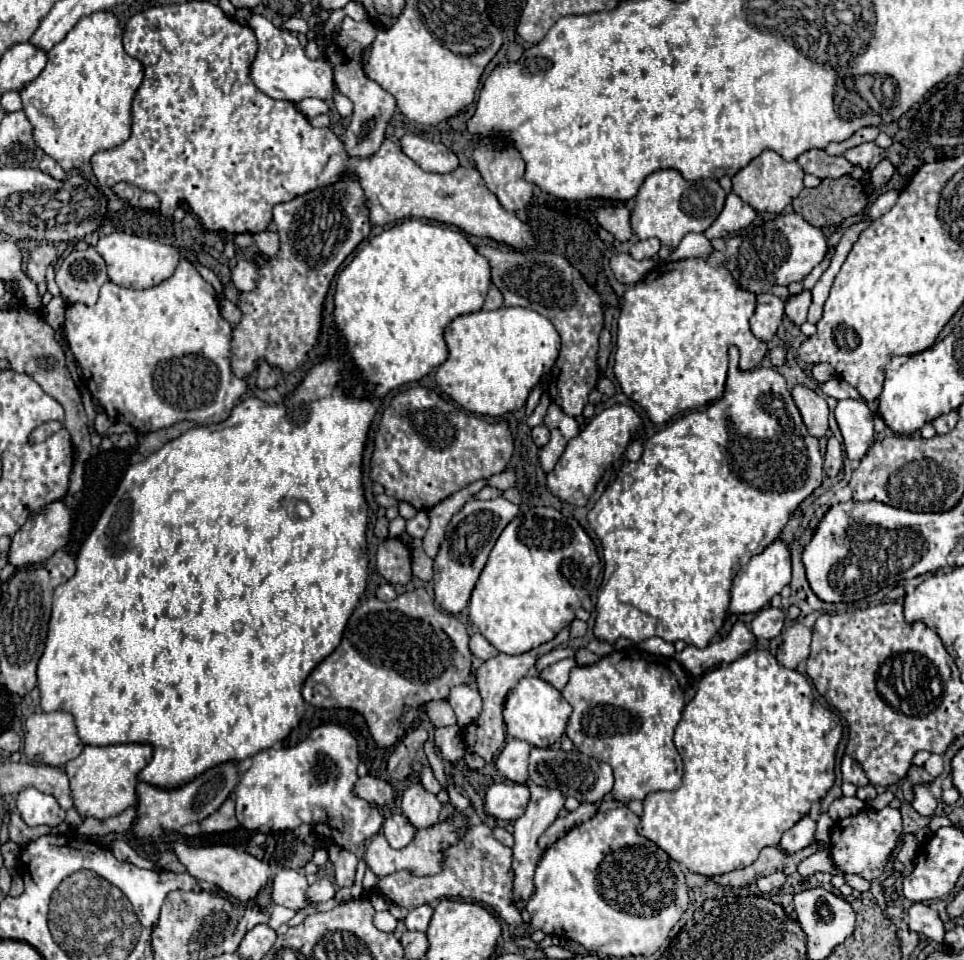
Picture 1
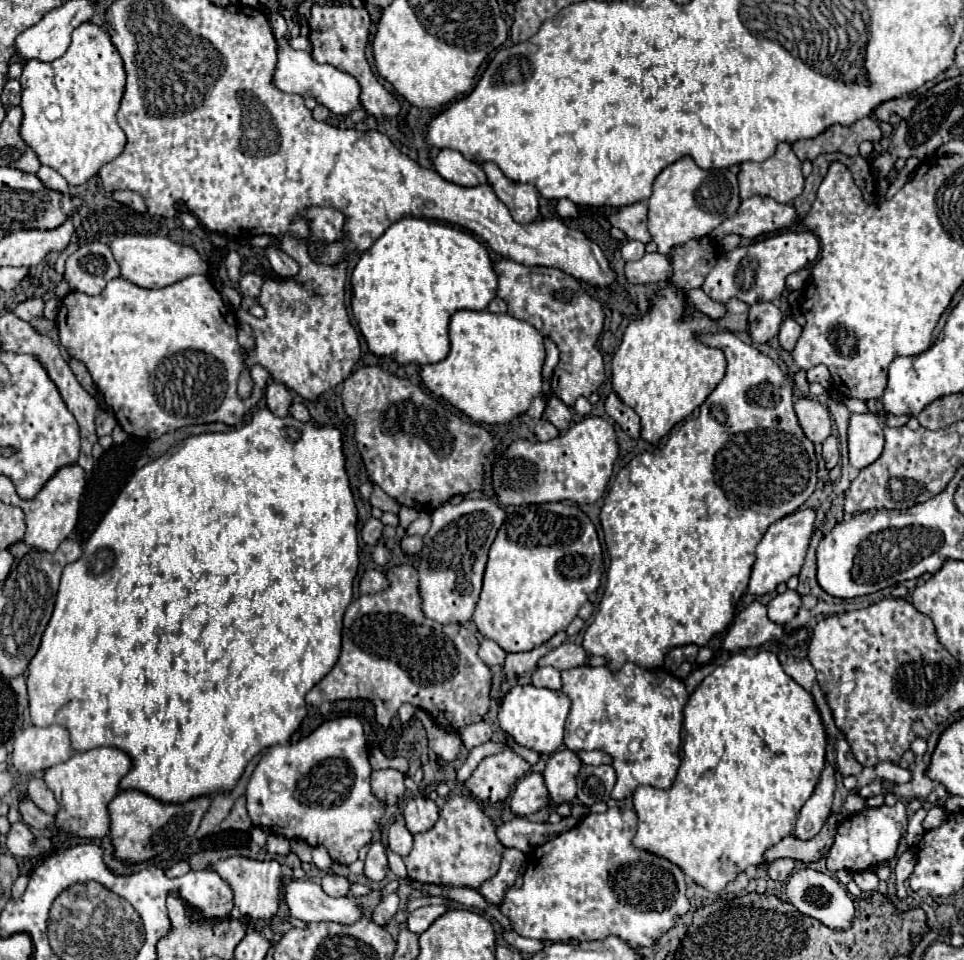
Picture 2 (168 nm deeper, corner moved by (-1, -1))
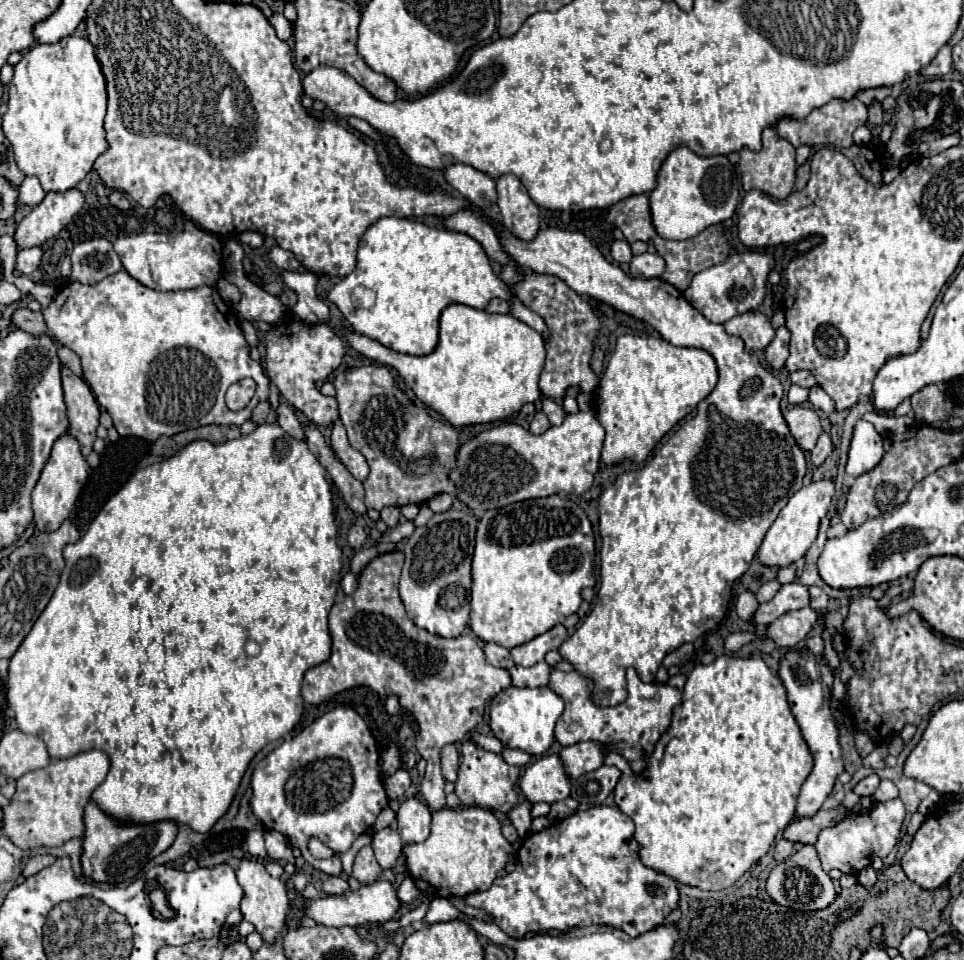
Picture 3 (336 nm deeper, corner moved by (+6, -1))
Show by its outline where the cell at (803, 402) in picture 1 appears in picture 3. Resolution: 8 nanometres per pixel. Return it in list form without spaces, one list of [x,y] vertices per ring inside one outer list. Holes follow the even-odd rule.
[[[794,405],[786,415],[784,415],[790,433],[794,435],[796,443],[804,449],[804,451],[812,451],[812,447],[816,445],[816,439],[822,433],[822,421],[818,417],[818,413],[812,407],[806,405]]]

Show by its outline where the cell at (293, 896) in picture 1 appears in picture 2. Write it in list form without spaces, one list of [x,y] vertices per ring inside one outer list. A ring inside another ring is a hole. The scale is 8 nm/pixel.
[[[305,879],[293,881],[287,885],[285,893],[291,917],[315,923],[315,921],[335,921],[343,925],[351,925],[361,919],[365,909],[355,897],[331,897],[321,885]]]

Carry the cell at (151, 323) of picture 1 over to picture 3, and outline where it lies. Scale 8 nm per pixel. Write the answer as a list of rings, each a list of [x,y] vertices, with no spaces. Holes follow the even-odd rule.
[[[118,271],[96,285],[66,285],[42,313],[52,337],[80,357],[84,381],[90,385],[96,401],[112,415],[114,427],[122,437],[156,441],[160,435],[170,437],[202,425],[242,425],[250,419],[252,409],[268,397],[270,381],[262,365],[250,357],[250,345],[232,309],[214,287],[202,285],[184,291],[154,291],[140,285],[126,271]],[[244,377],[256,381],[256,393],[248,409],[232,411],[224,403],[224,393],[232,383]]]

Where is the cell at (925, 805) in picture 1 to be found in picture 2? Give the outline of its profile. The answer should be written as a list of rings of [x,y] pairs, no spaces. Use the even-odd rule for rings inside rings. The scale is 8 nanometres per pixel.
[[[881,761],[873,767],[873,771],[877,773],[877,777],[893,781],[893,783],[907,783],[911,781],[911,773],[899,765],[895,765],[893,761]]]

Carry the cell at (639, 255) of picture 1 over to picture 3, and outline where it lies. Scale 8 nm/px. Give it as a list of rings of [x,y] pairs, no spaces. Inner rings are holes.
[[[614,241],[612,245],[612,259],[616,263],[628,263],[632,259],[632,249],[628,241]]]

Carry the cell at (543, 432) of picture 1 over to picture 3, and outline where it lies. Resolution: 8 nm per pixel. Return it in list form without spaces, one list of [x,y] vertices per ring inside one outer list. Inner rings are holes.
[[[538,411],[538,413],[534,415],[532,423],[530,423],[530,433],[534,433],[534,435],[540,435],[540,433],[546,433],[548,429],[550,429],[548,417],[546,417],[542,411]]]

